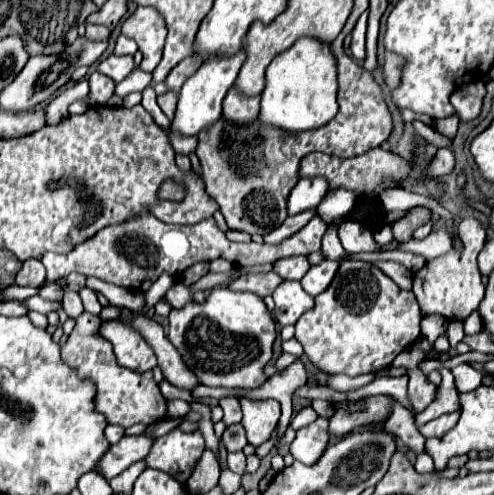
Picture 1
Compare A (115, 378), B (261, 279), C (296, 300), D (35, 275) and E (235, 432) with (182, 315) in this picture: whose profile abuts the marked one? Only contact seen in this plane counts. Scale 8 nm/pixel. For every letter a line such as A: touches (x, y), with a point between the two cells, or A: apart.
A: apart
B: touches (245, 290)
C: touches (275, 320)
D: apart
E: apart

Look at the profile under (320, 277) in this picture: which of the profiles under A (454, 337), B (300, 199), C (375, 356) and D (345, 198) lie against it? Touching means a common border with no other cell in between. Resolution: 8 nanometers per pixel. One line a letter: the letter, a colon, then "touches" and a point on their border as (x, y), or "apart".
A: apart
B: apart
C: touches (329, 282)
D: apart

